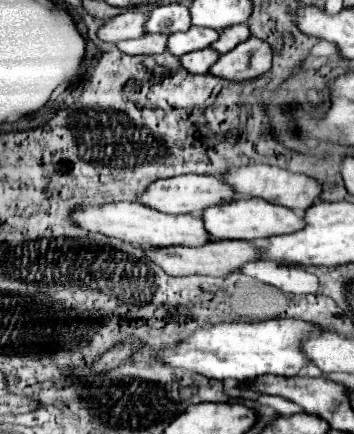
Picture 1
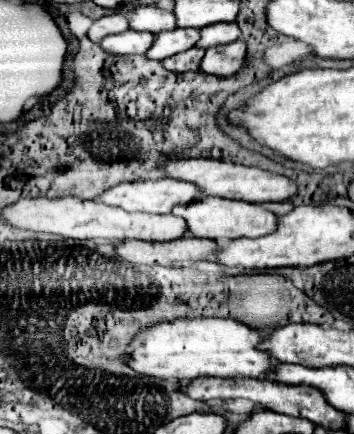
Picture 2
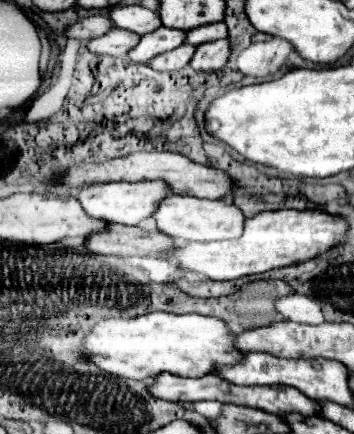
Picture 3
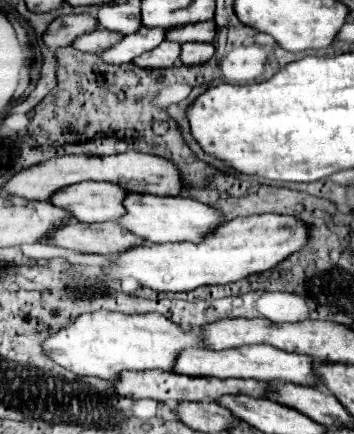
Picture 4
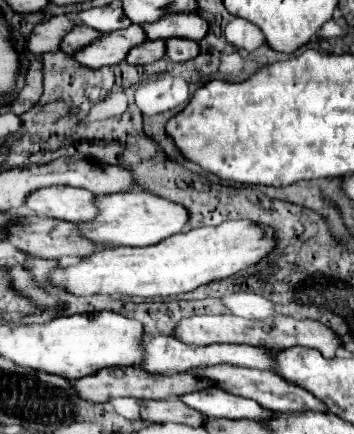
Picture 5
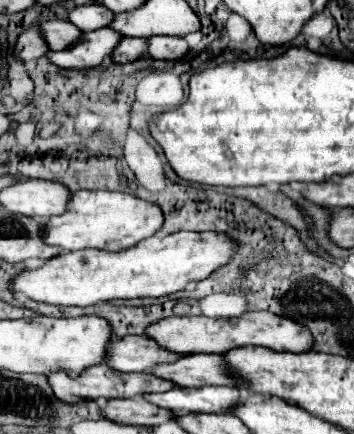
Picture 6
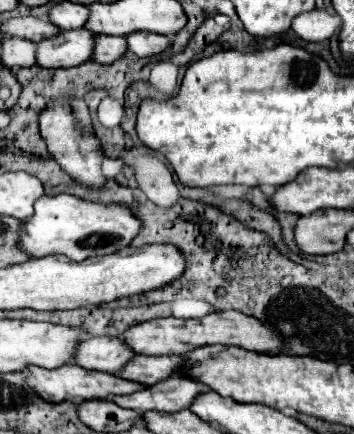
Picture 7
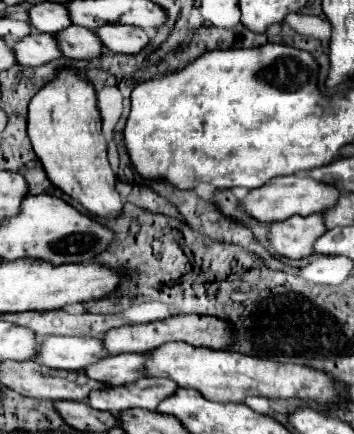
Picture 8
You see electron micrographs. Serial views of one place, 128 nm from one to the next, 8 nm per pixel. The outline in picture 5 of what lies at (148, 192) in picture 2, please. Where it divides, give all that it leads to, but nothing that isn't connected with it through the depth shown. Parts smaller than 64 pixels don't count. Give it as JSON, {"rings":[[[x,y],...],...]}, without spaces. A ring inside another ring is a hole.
{"rings":[[[46,186],[46,188],[38,188],[36,192],[32,192],[30,196],[26,196],[26,206],[36,212],[38,216],[52,216],[64,222],[86,222],[92,220],[96,216],[96,208],[92,204],[94,194],[84,190],[84,188],[72,188],[72,186]]]}

